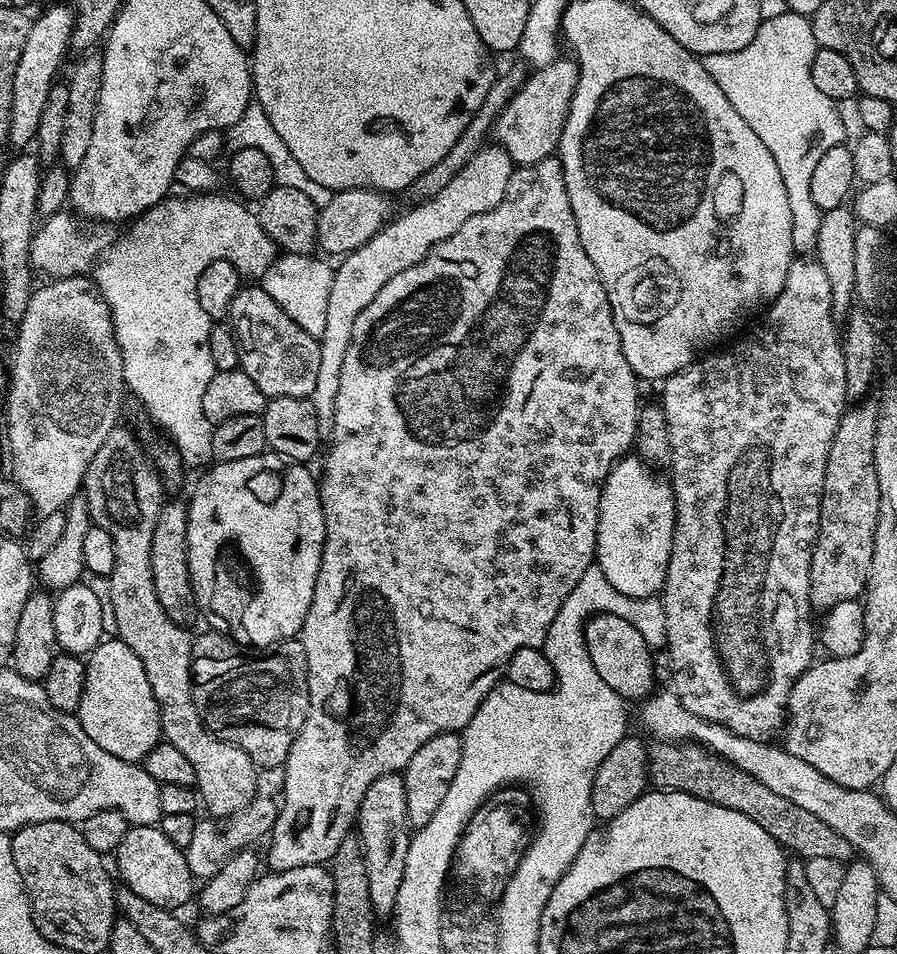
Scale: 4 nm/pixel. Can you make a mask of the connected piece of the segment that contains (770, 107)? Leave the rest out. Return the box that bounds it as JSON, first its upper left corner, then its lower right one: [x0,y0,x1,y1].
[703,10,846,254]

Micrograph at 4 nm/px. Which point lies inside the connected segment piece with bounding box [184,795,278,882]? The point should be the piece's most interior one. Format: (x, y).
(214, 843)

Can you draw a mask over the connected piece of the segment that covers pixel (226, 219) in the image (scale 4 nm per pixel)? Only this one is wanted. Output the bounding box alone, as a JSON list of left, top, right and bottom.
[94,194,278,469]

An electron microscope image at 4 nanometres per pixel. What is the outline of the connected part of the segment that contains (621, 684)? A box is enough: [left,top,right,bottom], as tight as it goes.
[584,612,656,702]

